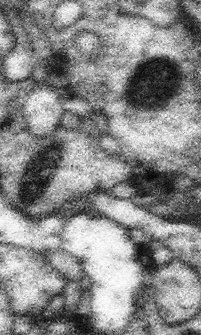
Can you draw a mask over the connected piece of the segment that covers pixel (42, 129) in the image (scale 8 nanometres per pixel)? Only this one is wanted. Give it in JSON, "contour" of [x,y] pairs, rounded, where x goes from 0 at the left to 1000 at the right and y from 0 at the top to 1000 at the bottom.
{"contour":[[[239,242],[174,245],[109,322],[139,388],[179,409],[274,397],[323,328],[303,287]]]}

